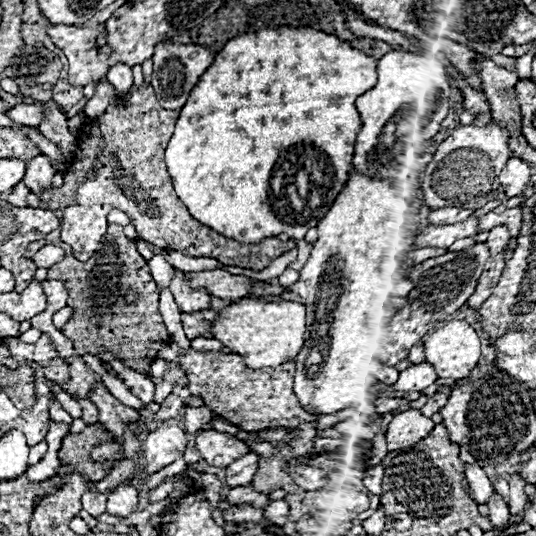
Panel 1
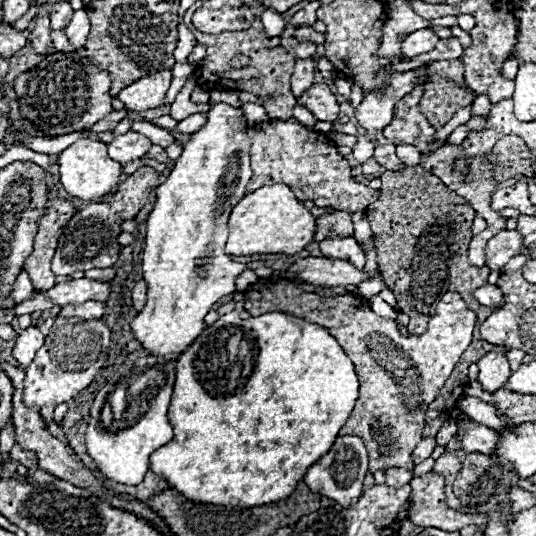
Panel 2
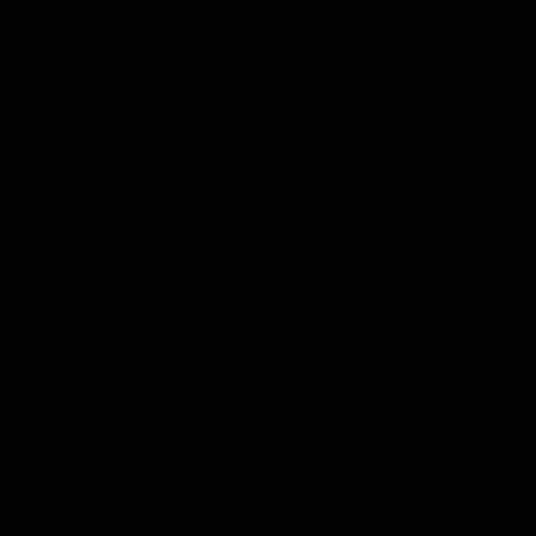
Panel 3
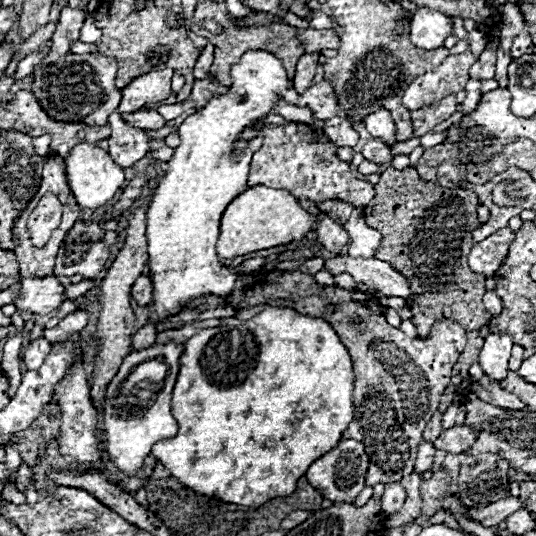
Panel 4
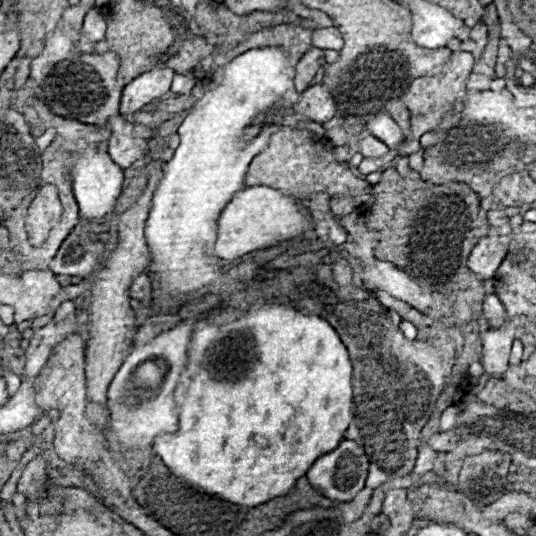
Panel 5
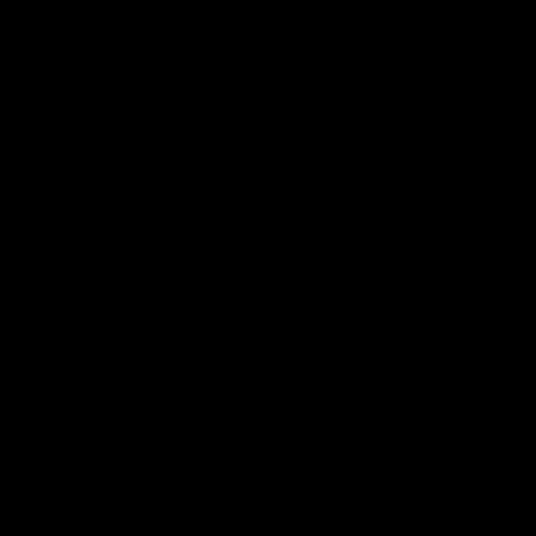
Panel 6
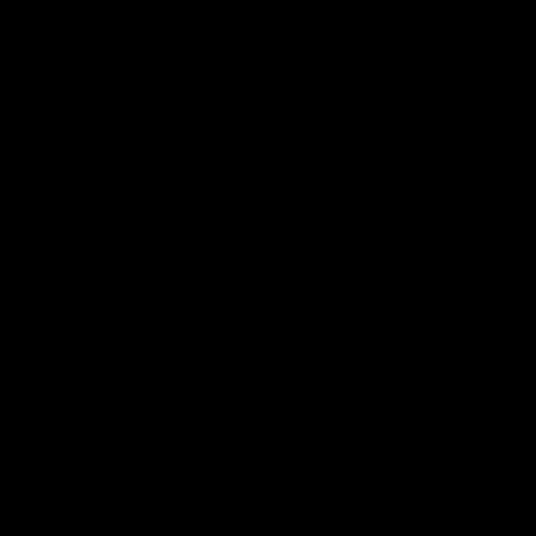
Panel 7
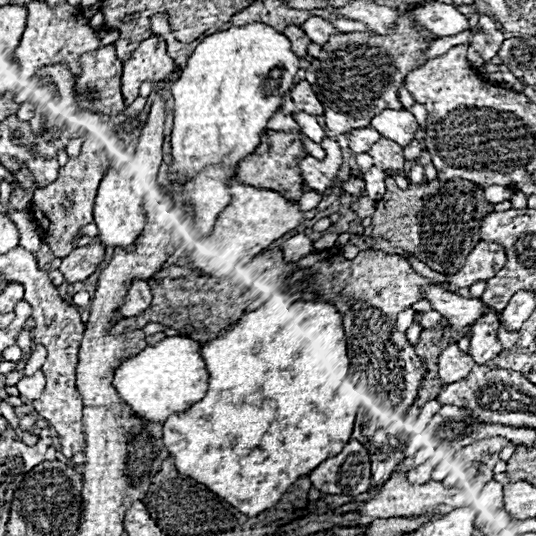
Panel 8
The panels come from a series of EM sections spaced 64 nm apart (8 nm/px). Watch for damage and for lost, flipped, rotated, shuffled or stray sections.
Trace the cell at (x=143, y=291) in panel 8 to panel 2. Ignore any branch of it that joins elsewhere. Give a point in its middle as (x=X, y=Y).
(x=139, y=294)

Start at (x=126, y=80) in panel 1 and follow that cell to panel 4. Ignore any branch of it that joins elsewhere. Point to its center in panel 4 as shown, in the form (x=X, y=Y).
(x=395, y=496)

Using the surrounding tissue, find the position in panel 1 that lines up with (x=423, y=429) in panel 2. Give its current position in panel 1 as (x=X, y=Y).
(x=98, y=122)

